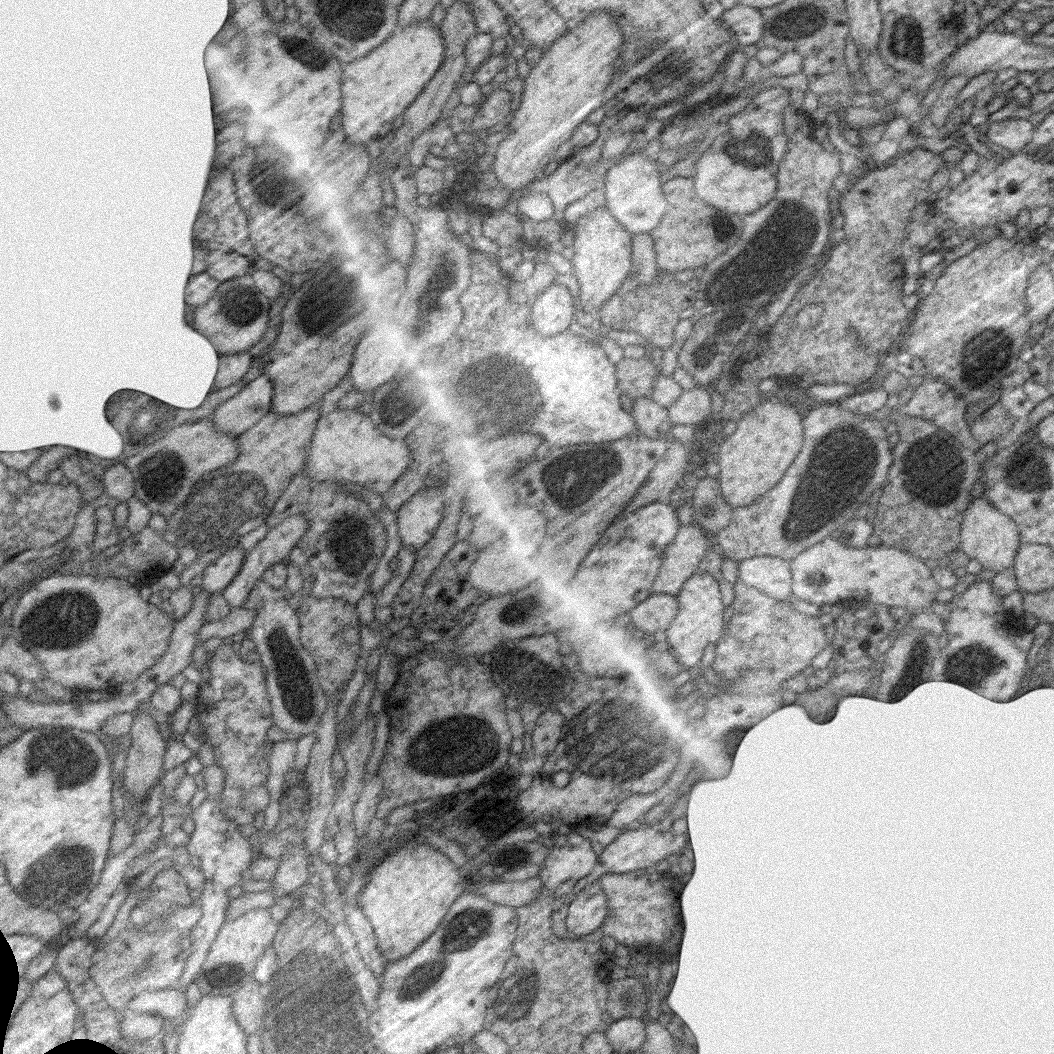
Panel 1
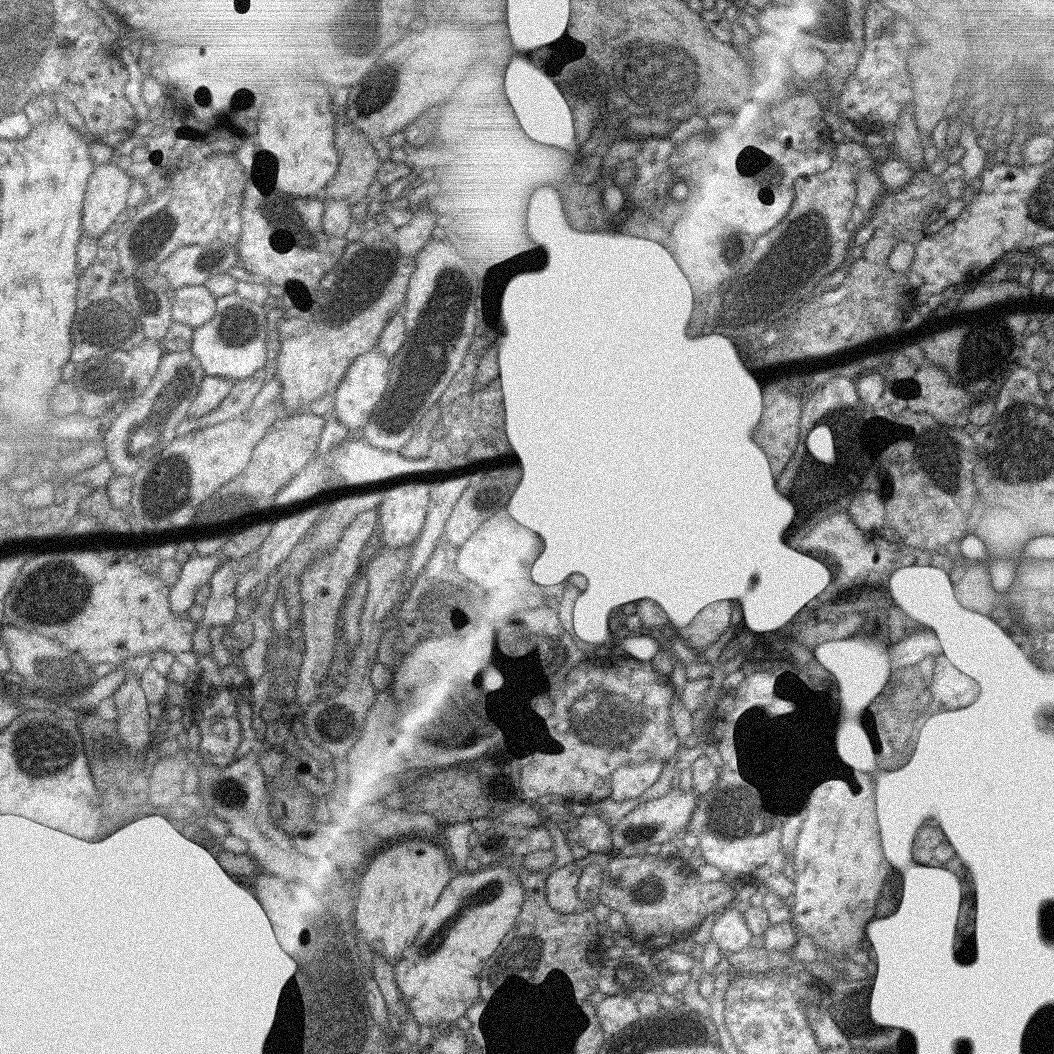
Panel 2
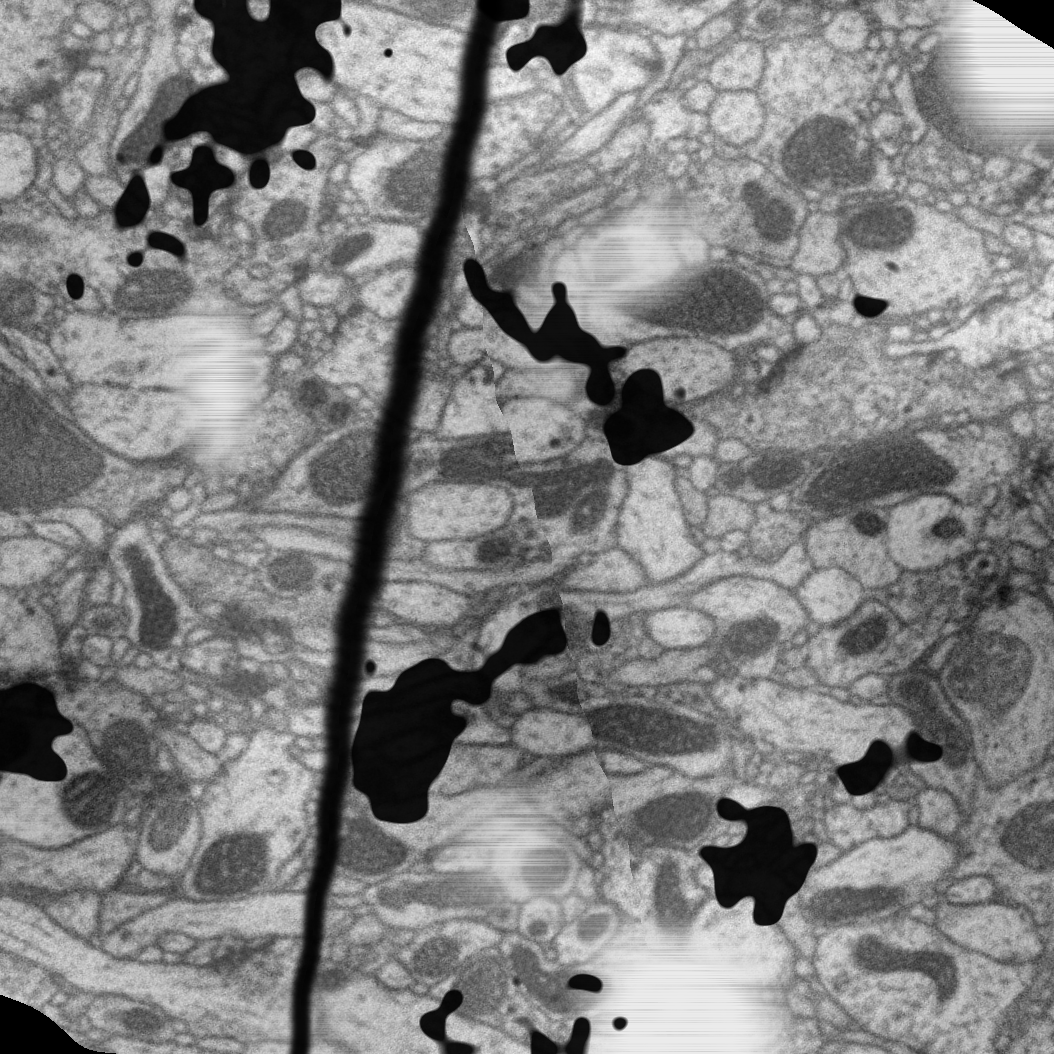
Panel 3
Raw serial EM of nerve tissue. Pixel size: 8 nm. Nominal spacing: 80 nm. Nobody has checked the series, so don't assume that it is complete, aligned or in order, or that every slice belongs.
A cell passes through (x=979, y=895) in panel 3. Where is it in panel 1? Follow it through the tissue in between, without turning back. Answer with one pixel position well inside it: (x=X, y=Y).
(x=418, y=6)

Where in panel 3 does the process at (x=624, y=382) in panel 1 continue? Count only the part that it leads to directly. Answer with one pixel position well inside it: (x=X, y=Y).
(x=726, y=513)

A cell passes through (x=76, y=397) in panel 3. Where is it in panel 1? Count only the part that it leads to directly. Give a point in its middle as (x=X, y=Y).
(x=406, y=895)

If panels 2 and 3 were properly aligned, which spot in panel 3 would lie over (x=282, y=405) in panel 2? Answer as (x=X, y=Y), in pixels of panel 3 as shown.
(x=502, y=793)

